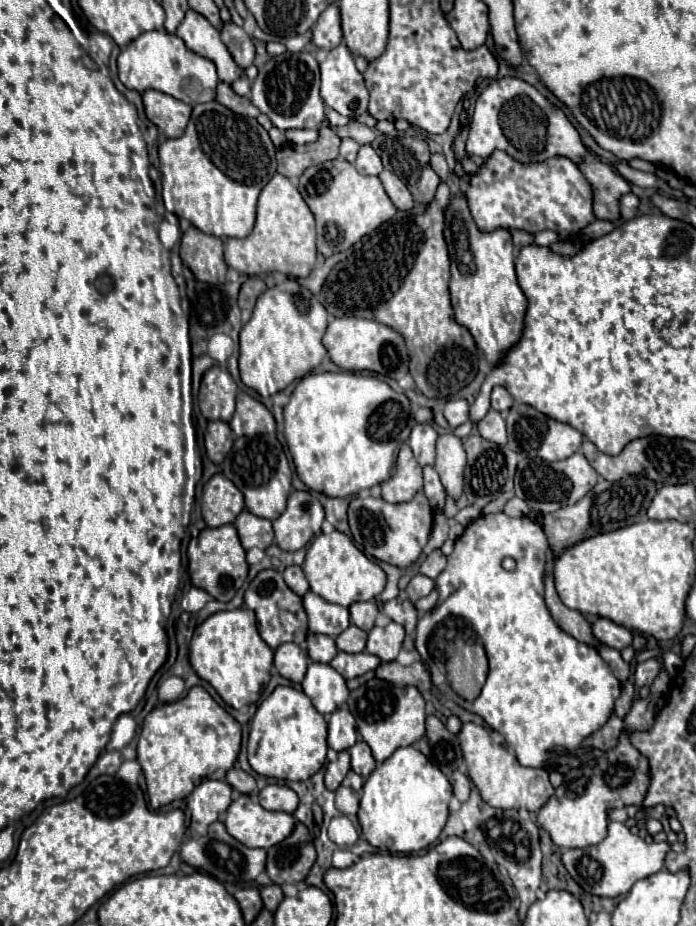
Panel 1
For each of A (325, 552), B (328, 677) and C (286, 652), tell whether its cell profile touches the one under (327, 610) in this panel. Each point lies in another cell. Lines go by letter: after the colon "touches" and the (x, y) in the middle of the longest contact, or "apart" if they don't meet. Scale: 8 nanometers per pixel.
A: touches (326, 599)
B: apart
C: apart

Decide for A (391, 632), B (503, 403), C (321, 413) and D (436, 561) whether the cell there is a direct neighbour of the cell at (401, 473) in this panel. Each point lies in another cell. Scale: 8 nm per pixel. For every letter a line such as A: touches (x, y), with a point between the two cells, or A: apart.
A: apart
B: apart
C: touches (393, 465)
D: apart

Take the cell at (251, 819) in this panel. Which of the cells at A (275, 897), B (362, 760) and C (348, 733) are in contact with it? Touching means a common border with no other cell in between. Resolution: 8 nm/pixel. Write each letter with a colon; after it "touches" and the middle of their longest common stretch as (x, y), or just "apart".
A: apart
B: apart
C: apart

